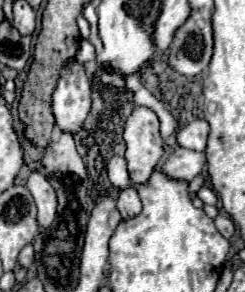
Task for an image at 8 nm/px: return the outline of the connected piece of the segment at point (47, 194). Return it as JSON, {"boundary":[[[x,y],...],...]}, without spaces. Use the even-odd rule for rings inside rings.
{"boundary":[[[32,172],[28,176],[28,190],[38,206],[38,226],[48,228],[56,218],[56,194],[50,182],[40,174]]]}

